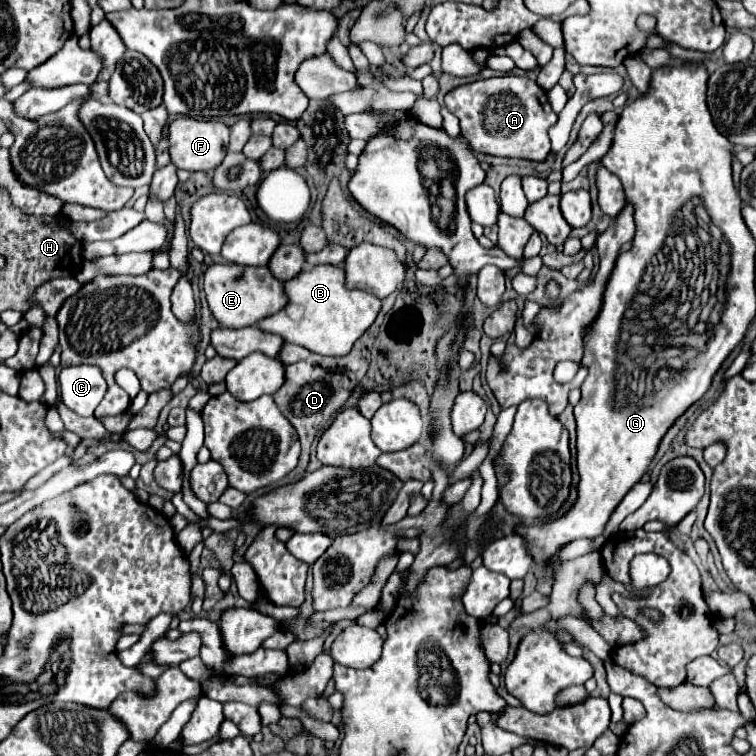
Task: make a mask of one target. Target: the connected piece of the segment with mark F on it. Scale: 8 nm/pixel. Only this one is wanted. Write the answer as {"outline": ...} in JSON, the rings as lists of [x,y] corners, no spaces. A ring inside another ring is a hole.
{"outline":[[[179,116],[177,120],[173,120],[169,124],[169,154],[171,154],[171,162],[177,168],[185,168],[189,172],[197,172],[197,170],[213,170],[217,168],[227,150],[225,146],[229,144],[229,126],[223,122],[215,122],[215,120],[195,120],[189,116]]]}

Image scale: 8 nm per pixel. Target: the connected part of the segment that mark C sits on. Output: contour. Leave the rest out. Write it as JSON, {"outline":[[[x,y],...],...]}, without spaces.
{"outline":[[[71,366],[63,368],[59,374],[61,384],[61,400],[67,408],[71,408],[79,416],[93,416],[95,406],[101,402],[105,394],[105,380],[101,376],[101,370],[97,366]]]}

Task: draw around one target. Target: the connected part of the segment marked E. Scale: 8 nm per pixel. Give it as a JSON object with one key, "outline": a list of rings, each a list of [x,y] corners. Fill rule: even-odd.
{"outline":[[[215,264],[207,268],[205,294],[213,316],[225,328],[253,326],[261,318],[279,312],[287,304],[283,282],[273,278],[269,268],[253,268],[253,266],[237,266],[237,264]]]}

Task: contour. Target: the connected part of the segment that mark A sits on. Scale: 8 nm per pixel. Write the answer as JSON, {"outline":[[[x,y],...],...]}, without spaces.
{"outline":[[[501,76],[463,84],[445,94],[445,106],[461,122],[461,136],[475,152],[493,154],[493,150],[509,150],[493,156],[515,156],[543,162],[551,152],[547,130],[557,122],[547,92],[535,80],[521,76]]]}

